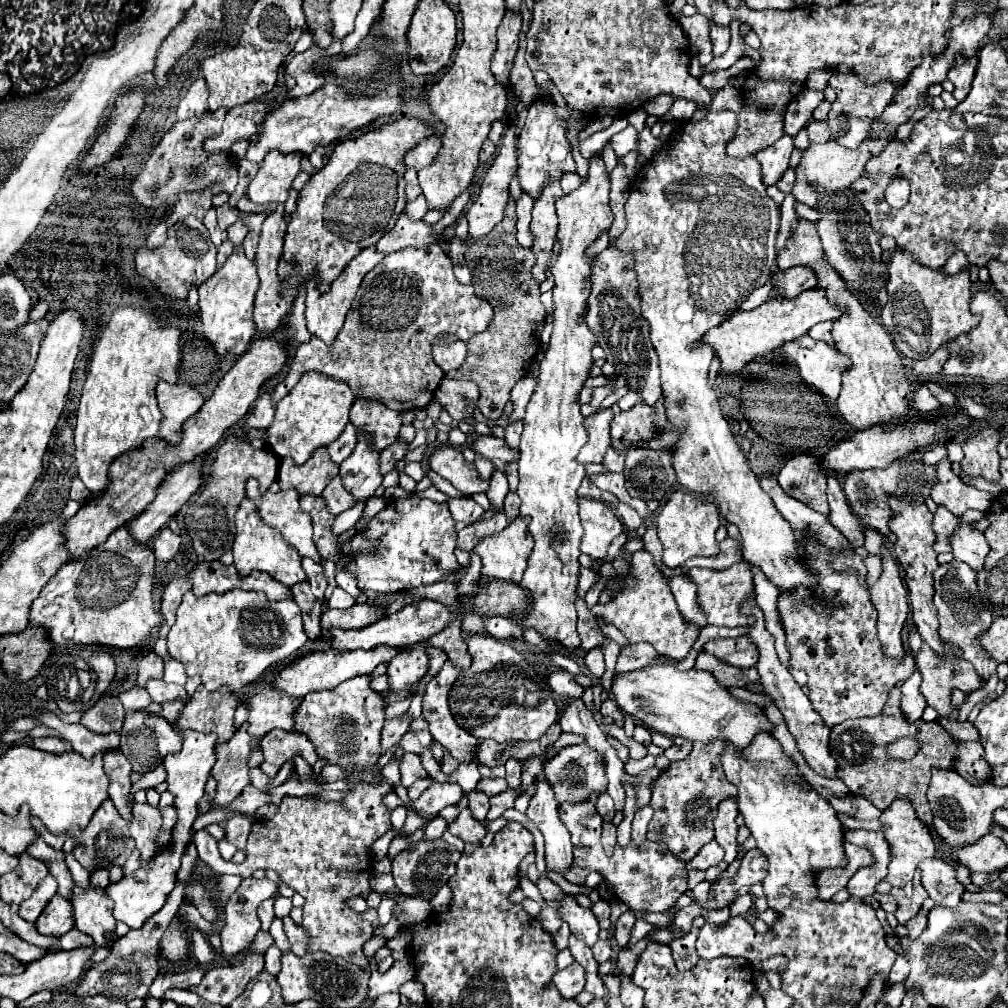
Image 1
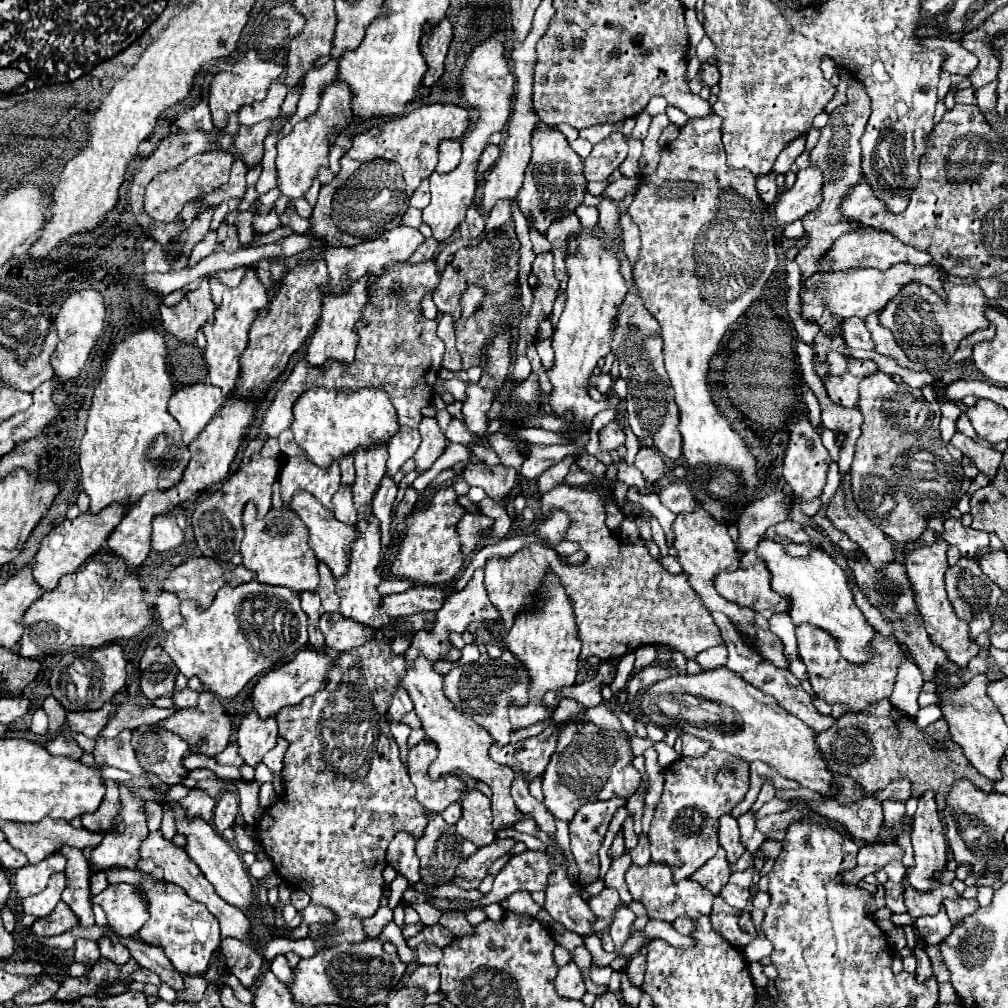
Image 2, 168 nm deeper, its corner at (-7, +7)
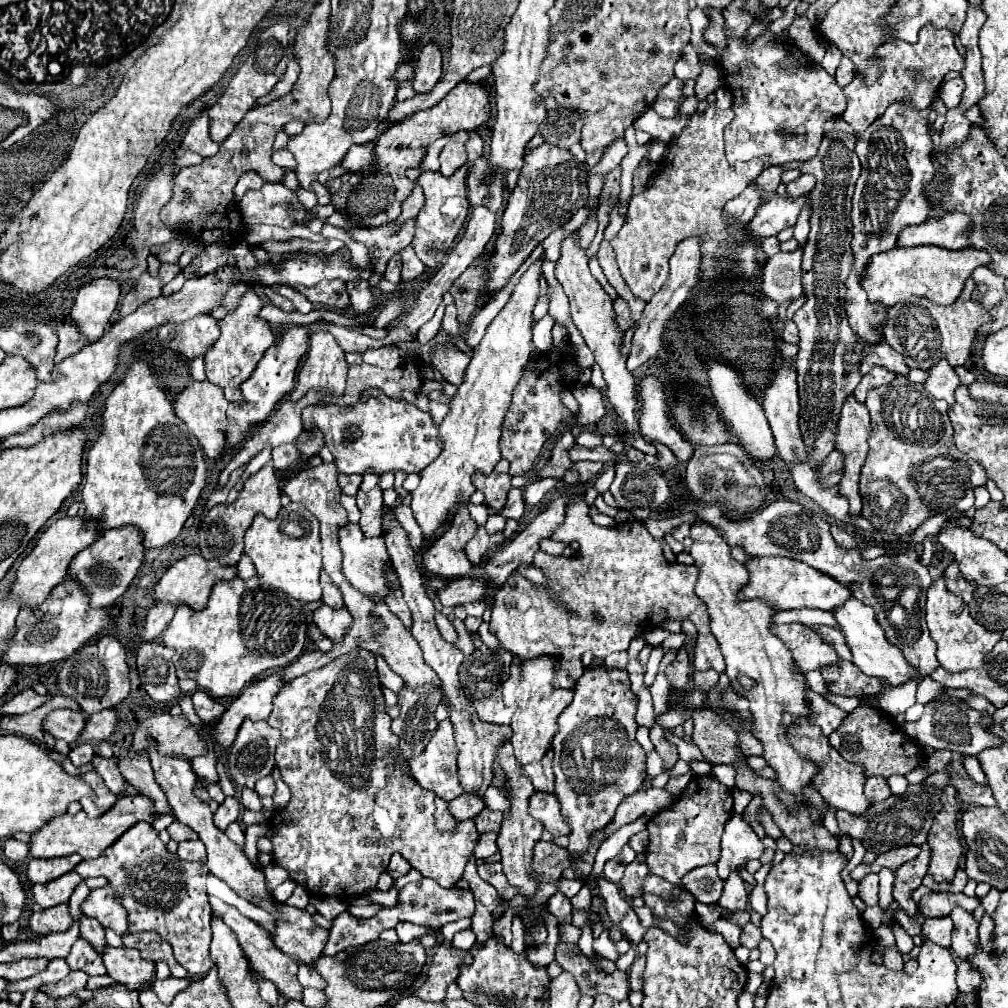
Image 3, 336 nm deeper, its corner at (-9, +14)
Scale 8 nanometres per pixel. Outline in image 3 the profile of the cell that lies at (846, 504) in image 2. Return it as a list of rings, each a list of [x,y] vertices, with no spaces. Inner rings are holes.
[[[854,394],[844,400],[840,420],[838,420],[838,434],[836,434],[836,448],[844,454],[844,476],[840,480],[842,494],[850,500],[850,514],[858,516],[862,498],[858,492],[860,470],[864,466],[864,458],[868,452],[868,436],[870,436],[870,416],[868,408],[856,402]]]

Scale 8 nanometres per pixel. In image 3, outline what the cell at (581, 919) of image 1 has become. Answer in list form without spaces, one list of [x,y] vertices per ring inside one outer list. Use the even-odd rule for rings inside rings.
[[[556,892],[556,894],[548,900],[548,912],[554,914],[560,924],[572,920],[572,910],[574,910],[574,908],[572,908],[570,900],[568,900],[562,892]]]

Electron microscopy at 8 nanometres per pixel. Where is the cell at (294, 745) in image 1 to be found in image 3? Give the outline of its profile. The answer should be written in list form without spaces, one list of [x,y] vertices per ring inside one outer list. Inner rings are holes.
[[[274,768],[272,770],[272,776],[274,776],[274,780],[276,780],[276,794],[274,794],[274,808],[276,810],[284,810],[284,806],[288,804],[288,800],[290,800],[290,790],[288,790],[288,786],[280,780],[280,774],[278,774],[278,770]]]

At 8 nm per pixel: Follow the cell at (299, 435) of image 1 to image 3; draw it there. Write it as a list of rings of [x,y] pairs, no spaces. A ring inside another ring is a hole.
[[[377,388],[368,389],[363,394],[358,404],[352,408],[350,406],[312,406],[310,410],[304,412],[304,428],[308,430],[308,426],[312,426],[312,420],[314,420],[316,428],[324,434],[328,450],[336,458],[336,468],[342,474],[374,472],[382,476],[386,472],[396,472],[396,470],[402,470],[406,474],[422,472],[442,450],[438,426],[432,422],[430,414],[418,410],[414,404],[406,400],[392,400]]]

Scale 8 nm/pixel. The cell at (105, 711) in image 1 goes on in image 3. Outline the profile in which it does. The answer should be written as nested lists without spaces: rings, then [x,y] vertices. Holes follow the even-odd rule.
[[[52,710],[46,714],[42,720],[42,730],[54,736],[56,740],[64,740],[68,744],[76,742],[78,734],[84,728],[84,712],[74,712],[74,710]]]

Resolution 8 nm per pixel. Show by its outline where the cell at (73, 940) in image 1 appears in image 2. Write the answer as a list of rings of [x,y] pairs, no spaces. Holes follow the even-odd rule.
[[[78,939],[76,945],[74,945],[74,959],[94,965],[100,959],[98,943],[96,941],[90,941],[90,939]]]

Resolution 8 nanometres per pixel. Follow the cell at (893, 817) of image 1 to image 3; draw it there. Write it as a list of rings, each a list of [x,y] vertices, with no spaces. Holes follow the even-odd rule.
[[[954,786],[944,788],[942,804],[944,808],[936,814],[934,826],[928,834],[928,844],[932,848],[928,874],[932,874],[936,882],[952,882],[960,866],[960,856],[964,852],[958,832],[958,816],[964,812],[964,804],[956,798]]]

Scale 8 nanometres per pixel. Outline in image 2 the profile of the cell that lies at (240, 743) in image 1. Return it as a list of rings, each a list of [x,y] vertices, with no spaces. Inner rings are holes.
[[[232,791],[222,793],[222,797],[218,799],[216,809],[214,809],[214,827],[216,827],[216,831],[222,833],[224,829],[228,829],[234,823],[236,813],[238,813],[236,793],[232,793]]]

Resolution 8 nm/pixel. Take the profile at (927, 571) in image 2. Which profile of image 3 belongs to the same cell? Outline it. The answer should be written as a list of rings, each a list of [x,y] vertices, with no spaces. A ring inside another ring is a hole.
[[[944,576],[934,582],[928,588],[928,602],[926,602],[926,622],[928,622],[928,630],[932,640],[938,646],[938,662],[946,672],[964,672],[970,668],[980,666],[980,662],[984,660],[984,656],[996,646],[996,642],[1002,638],[1002,632],[988,632],[984,626],[980,626],[970,614],[968,614],[968,606],[962,598],[958,598],[956,594],[950,594],[944,588]]]

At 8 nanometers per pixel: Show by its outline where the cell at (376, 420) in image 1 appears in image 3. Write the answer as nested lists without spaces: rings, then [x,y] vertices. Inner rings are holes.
[[[364,474],[360,492],[356,496],[358,508],[362,512],[362,518],[358,522],[364,536],[382,536],[382,490],[378,486],[380,476],[376,474]]]

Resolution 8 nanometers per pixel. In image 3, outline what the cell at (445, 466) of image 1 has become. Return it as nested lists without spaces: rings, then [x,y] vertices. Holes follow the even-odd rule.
[[[492,472],[490,476],[476,474],[474,486],[486,496],[486,506],[492,508],[494,514],[500,514],[502,508],[506,506],[506,496],[510,490],[510,474],[498,474],[498,472]]]

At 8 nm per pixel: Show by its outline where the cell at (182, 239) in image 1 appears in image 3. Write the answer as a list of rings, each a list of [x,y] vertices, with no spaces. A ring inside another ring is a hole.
[[[202,314],[182,324],[166,324],[158,330],[160,342],[186,360],[204,356],[212,342],[218,338],[218,334],[218,322],[208,314]]]

